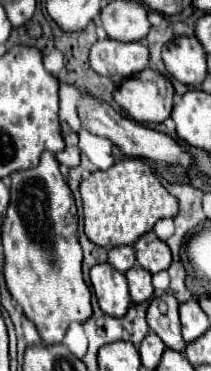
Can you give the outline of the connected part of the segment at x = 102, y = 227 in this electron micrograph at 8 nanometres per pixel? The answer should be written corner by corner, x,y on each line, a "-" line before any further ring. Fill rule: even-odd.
130,157
118,161
106,171
94,171
88,179
80,183
80,195
84,207
86,237
100,247
114,247
108,253
108,263
112,263
120,273
126,273
130,269
126,273
126,279
132,301
136,305
150,301
154,295
150,273
164,271
172,263
172,253
168,245
162,239
158,239
156,233
150,229
156,225
156,221
164,217
176,217
178,213
176,197
166,191
166,187
160,183
160,179
156,177
156,173
150,169
148,163
-
120,245
134,245
134,247
120,247
-
136,259
142,267
136,265

